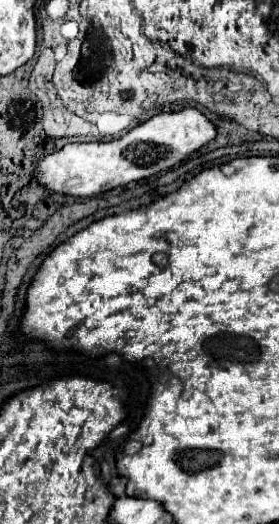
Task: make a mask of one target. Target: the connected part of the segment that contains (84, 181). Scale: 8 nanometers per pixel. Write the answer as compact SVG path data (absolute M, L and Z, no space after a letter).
M196 107L158 113L152 119L130 129L120 139L100 143L72 143L60 151L54 151L52 155L46 155L38 163L38 181L56 193L92 197L114 187L168 171L188 159L190 153L196 153L204 145L212 143L216 135L216 125L206 119Z

